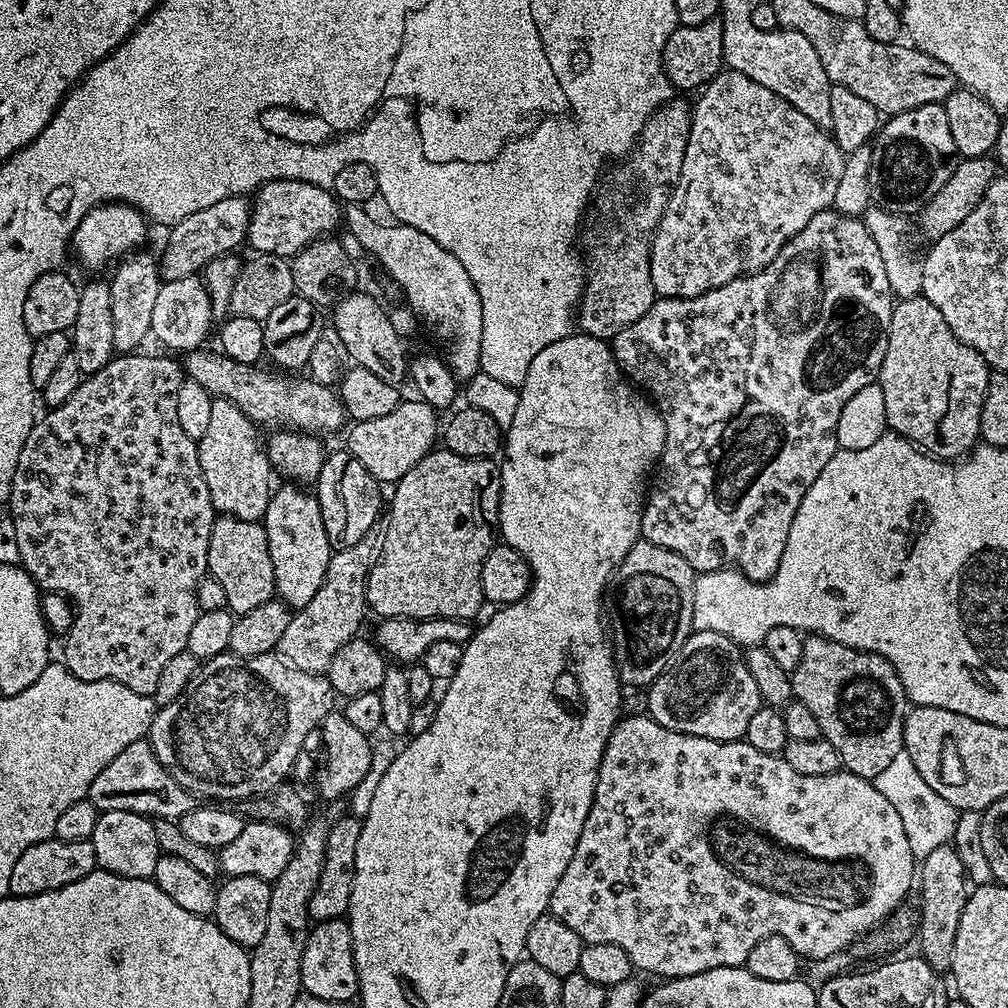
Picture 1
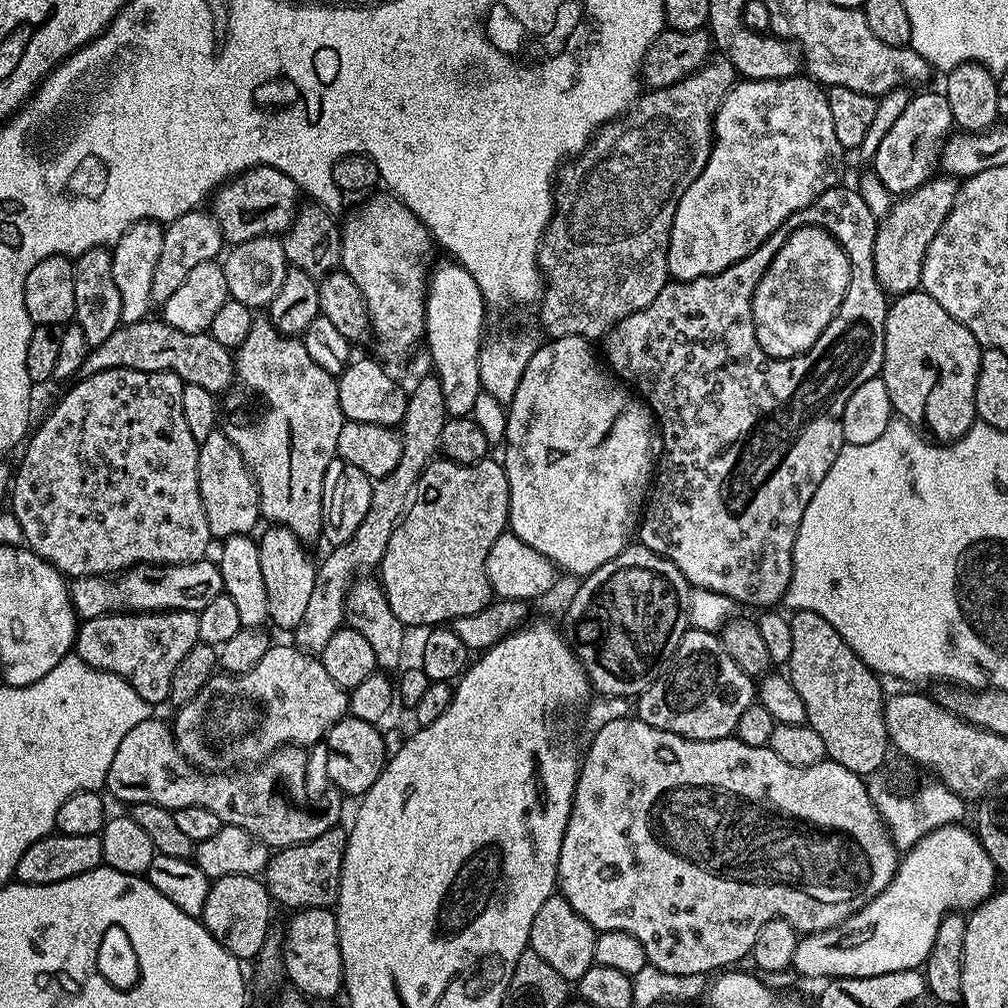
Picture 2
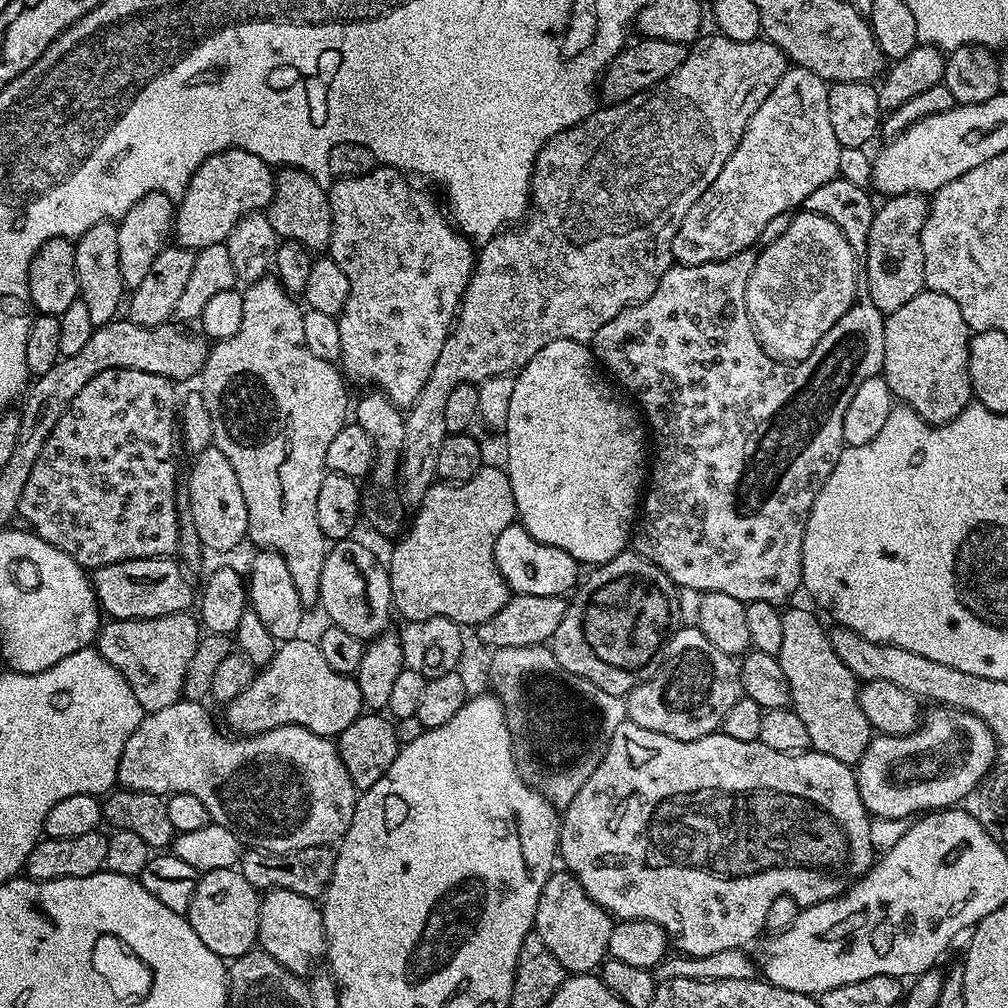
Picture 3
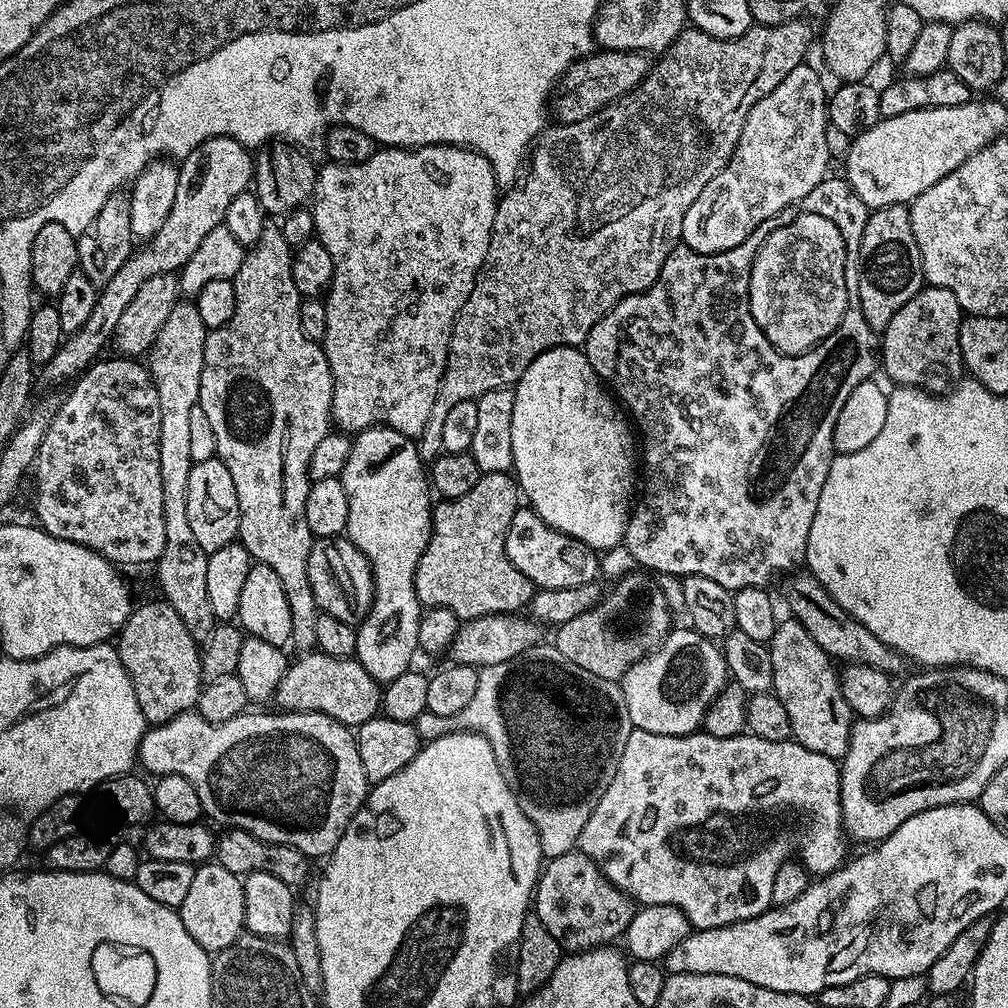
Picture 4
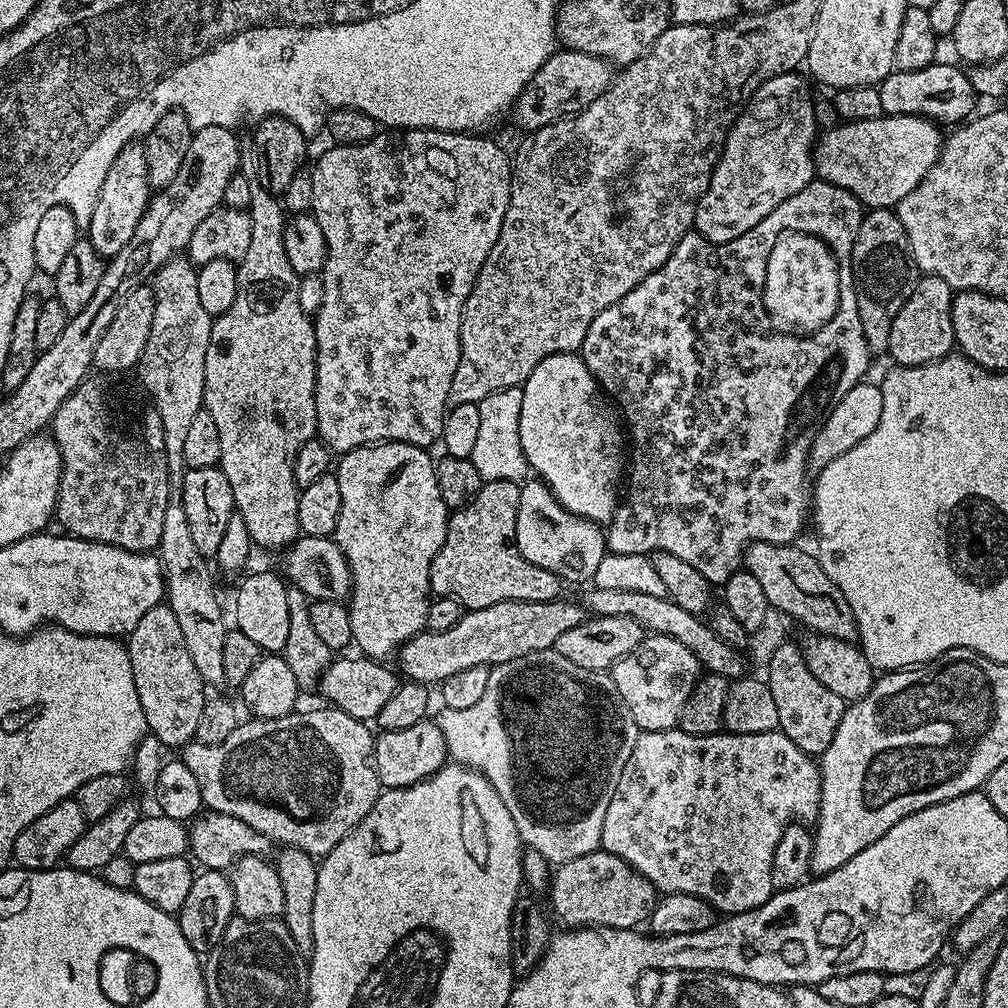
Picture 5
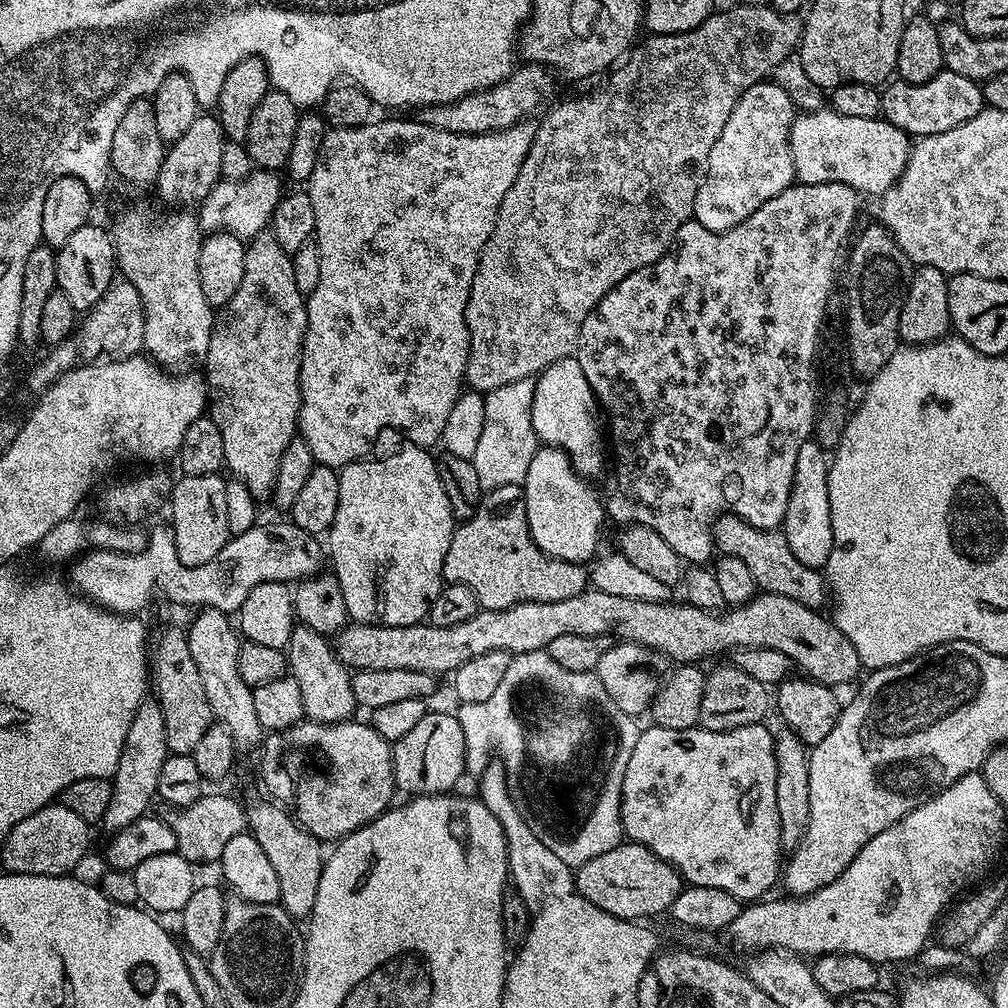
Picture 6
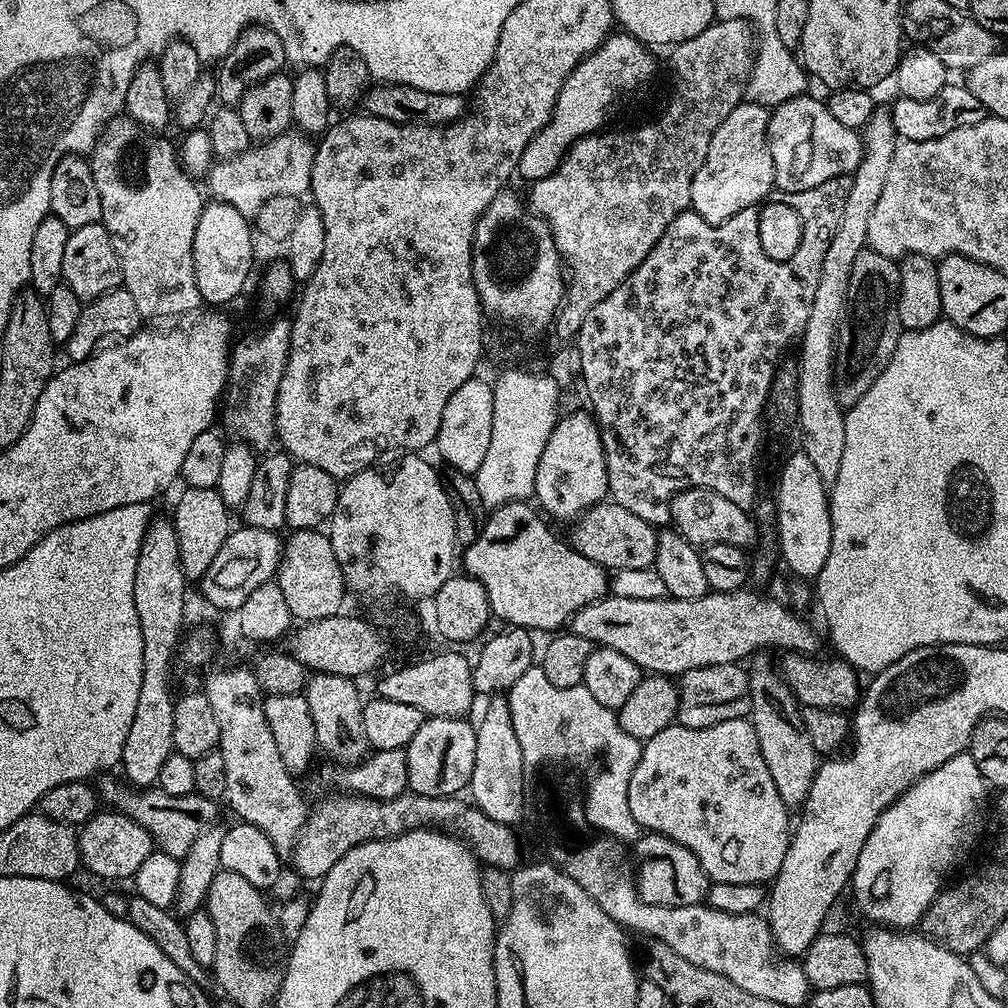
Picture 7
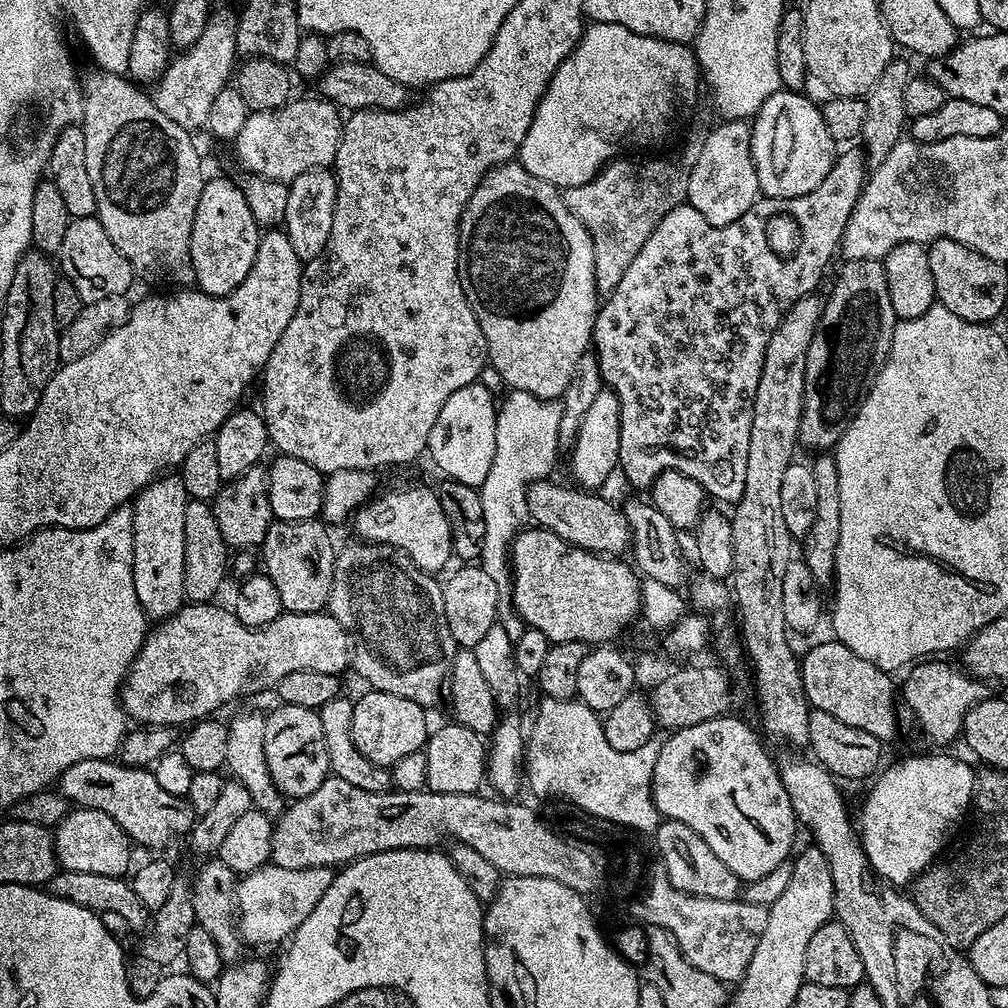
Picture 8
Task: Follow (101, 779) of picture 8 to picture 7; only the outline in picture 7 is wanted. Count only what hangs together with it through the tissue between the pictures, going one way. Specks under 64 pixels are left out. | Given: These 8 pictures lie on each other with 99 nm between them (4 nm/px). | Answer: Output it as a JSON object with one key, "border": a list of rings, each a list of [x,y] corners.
{"border":[[[112,774],[105,776],[108,777],[98,784],[98,792],[103,803],[122,815],[130,817],[134,822],[138,822],[138,826],[142,826],[142,830],[150,834],[153,845],[159,851],[170,854],[178,861],[184,859],[186,850],[194,846],[194,842],[201,834],[213,827],[215,820],[212,819],[215,818],[216,807],[218,807],[215,800],[208,800],[204,796],[195,794],[191,796],[166,794],[166,790],[158,786],[138,789],[119,779],[116,781]]]}

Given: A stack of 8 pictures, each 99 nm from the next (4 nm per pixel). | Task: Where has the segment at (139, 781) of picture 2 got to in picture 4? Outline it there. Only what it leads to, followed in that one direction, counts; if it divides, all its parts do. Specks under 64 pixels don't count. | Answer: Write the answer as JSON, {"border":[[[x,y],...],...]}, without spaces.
{"border":[[[193,710],[178,714],[165,724],[151,725],[140,743],[139,767],[144,767],[145,773],[153,772],[156,778],[170,774],[186,778],[186,782],[198,790],[204,816],[209,821],[241,828],[268,844],[296,848],[309,858],[331,856],[370,791],[370,781],[358,758],[355,731],[321,712],[252,711],[245,710],[226,722],[215,724],[206,722],[206,718]]]}

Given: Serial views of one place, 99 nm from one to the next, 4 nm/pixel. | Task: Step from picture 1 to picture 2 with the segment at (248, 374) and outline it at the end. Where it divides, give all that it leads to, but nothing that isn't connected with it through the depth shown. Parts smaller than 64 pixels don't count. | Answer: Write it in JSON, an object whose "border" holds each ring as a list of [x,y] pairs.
{"border":[[[145,318],[138,323],[123,323],[105,342],[89,349],[80,367],[81,377],[93,376],[108,369],[134,369],[147,372],[173,372],[185,384],[202,386],[214,394],[223,394],[232,387],[236,375],[233,353],[208,332],[186,334],[174,330],[163,320]]]}

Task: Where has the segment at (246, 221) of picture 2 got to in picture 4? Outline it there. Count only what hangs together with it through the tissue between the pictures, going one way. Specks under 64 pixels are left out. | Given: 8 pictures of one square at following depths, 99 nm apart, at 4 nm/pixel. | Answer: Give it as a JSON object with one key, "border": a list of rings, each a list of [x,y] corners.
{"border":[[[215,136],[183,157],[179,170],[174,206],[170,206],[170,214],[158,234],[135,249],[118,273],[101,285],[93,313],[87,318],[86,325],[73,336],[67,337],[60,345],[59,352],[41,367],[40,376],[43,381],[45,379],[50,384],[60,384],[77,379],[101,355],[100,350],[106,340],[109,341],[115,335],[122,313],[134,299],[140,286],[156,275],[179,273],[184,264],[190,262],[190,254],[194,254],[194,250],[202,246],[202,238],[206,238],[210,230],[223,224],[226,210],[230,210],[230,202],[234,202],[238,194],[249,191],[251,184],[248,183],[252,180],[252,172],[254,173],[254,156],[234,137]]]}

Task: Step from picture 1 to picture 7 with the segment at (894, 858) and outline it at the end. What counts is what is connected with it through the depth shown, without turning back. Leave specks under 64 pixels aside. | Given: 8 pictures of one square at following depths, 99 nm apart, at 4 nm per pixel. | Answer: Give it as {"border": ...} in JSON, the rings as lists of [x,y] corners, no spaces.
{"border":[[[748,718],[718,722],[718,726],[706,726],[705,728],[687,728],[679,722],[673,722],[666,730],[658,730],[658,734],[654,734],[654,738],[643,741],[640,748],[640,761],[634,766],[628,779],[628,801],[634,822],[638,822],[641,829],[657,832],[689,848],[698,858],[700,865],[703,866],[709,881],[712,882],[729,880],[730,882],[755,884],[763,881],[764,872],[775,873],[780,857],[788,849],[790,824],[788,828],[787,822],[780,816],[789,815],[790,809],[784,805],[782,798],[778,798],[778,789],[774,786],[774,778],[770,778],[770,770],[766,770],[766,758],[762,758],[762,750],[758,750],[758,734],[754,734],[754,726],[751,719]]]}

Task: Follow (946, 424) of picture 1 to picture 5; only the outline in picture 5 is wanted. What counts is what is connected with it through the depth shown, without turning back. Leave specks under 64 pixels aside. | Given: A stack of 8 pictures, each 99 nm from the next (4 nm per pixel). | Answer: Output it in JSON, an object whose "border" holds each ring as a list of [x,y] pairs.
{"border":[[[931,274],[919,277],[902,310],[898,310],[894,318],[894,326],[890,326],[887,355],[893,356],[899,367],[922,366],[935,360],[941,360],[953,351],[954,322],[952,321],[952,298],[954,289],[942,278]]]}

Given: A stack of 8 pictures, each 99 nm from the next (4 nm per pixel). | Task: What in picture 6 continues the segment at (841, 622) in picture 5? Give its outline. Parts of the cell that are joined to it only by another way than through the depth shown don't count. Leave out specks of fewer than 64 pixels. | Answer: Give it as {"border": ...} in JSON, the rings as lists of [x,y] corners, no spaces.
{"border":[[[721,514],[715,517],[712,524],[712,543],[717,553],[742,558],[760,592],[782,594],[786,598],[794,598],[794,602],[802,602],[802,606],[810,606],[817,610],[825,607],[824,599],[827,601],[830,596],[825,577],[817,569],[802,566],[802,562],[794,558],[790,542],[786,542],[783,531],[750,526],[750,522],[742,518]]]}

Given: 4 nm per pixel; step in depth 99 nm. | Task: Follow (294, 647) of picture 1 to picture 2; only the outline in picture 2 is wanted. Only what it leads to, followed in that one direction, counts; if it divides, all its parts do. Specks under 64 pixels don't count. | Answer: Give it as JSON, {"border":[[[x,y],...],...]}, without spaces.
{"border":[[[428,374],[417,382],[408,392],[408,405],[404,415],[404,423],[399,427],[402,442],[402,458],[390,474],[372,485],[370,510],[366,510],[366,518],[362,518],[362,526],[354,530],[354,538],[345,544],[337,544],[332,553],[323,561],[319,561],[314,582],[314,594],[310,594],[310,603],[306,606],[306,615],[294,630],[295,647],[309,653],[318,654],[330,642],[330,638],[345,627],[345,604],[349,588],[359,577],[363,568],[375,569],[380,559],[386,554],[386,546],[390,542],[390,534],[406,518],[410,506],[414,506],[414,498],[418,490],[418,482],[429,462],[437,459],[440,452],[442,426],[449,417],[446,406],[442,402],[442,386],[435,374]]]}

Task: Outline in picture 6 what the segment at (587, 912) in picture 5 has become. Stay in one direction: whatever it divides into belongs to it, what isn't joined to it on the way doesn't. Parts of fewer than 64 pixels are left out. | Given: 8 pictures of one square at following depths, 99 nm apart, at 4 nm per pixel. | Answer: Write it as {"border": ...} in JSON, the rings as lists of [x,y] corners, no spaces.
{"border":[[[622,842],[614,846],[614,850],[606,850],[606,854],[598,854],[598,858],[590,858],[580,868],[575,869],[576,889],[598,910],[606,910],[606,914],[617,916],[623,920],[637,922],[647,921],[647,916],[660,916],[669,911],[678,898],[682,887],[682,877],[674,866],[670,866],[658,854],[654,854],[646,846],[631,842]]]}

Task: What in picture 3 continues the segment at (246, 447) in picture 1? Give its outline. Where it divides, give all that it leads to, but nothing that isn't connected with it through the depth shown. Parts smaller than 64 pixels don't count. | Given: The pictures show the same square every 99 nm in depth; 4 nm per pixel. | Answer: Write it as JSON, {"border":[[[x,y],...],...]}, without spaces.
{"border":[[[215,446],[195,453],[192,473],[188,476],[188,507],[186,511],[192,516],[194,530],[198,530],[198,538],[205,549],[212,552],[232,552],[240,543],[245,543],[248,535],[248,519],[246,518],[246,502],[242,498],[242,486],[238,486],[238,477],[234,475],[234,466],[226,459],[226,454]]]}

